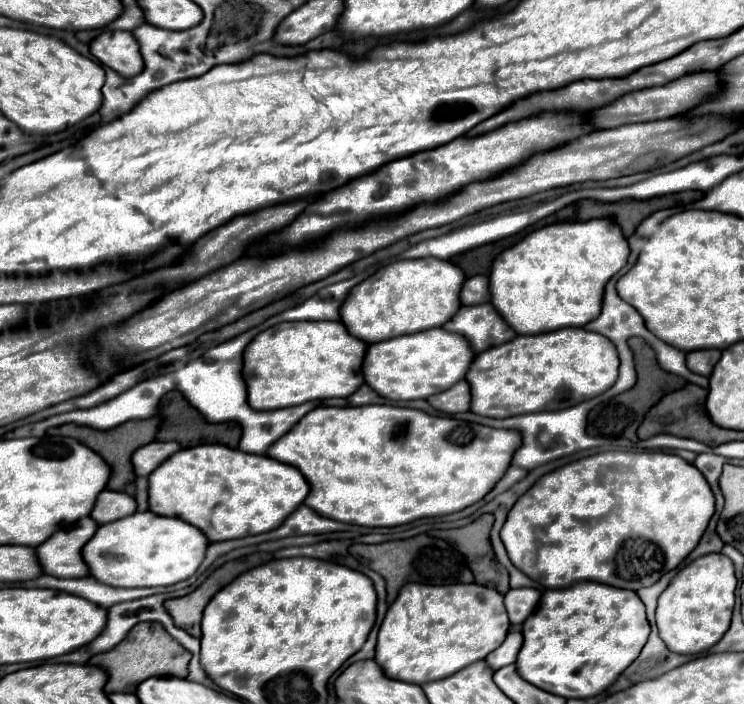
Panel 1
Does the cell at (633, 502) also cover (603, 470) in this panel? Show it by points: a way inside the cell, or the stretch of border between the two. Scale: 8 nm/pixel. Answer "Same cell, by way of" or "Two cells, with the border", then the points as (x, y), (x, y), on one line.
Same cell, by way of (623, 494)

